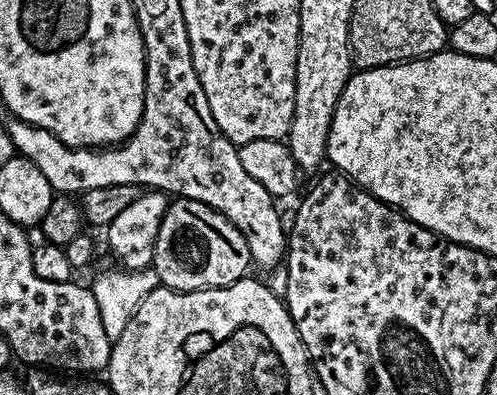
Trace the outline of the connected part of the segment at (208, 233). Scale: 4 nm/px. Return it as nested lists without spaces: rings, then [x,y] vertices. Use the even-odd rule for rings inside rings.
[[[175,197],[168,202],[161,229],[157,229],[153,266],[164,287],[172,287],[175,291],[204,291],[210,287],[233,285],[248,274],[247,267],[252,266],[252,261],[245,237],[241,237],[239,230],[221,212],[214,211],[201,201]]]

